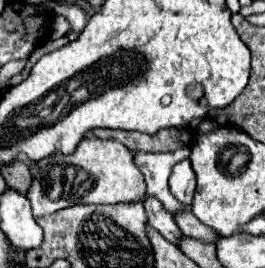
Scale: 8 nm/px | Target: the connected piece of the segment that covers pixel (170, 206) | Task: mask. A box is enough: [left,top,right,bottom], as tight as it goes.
[133,147,189,213]

